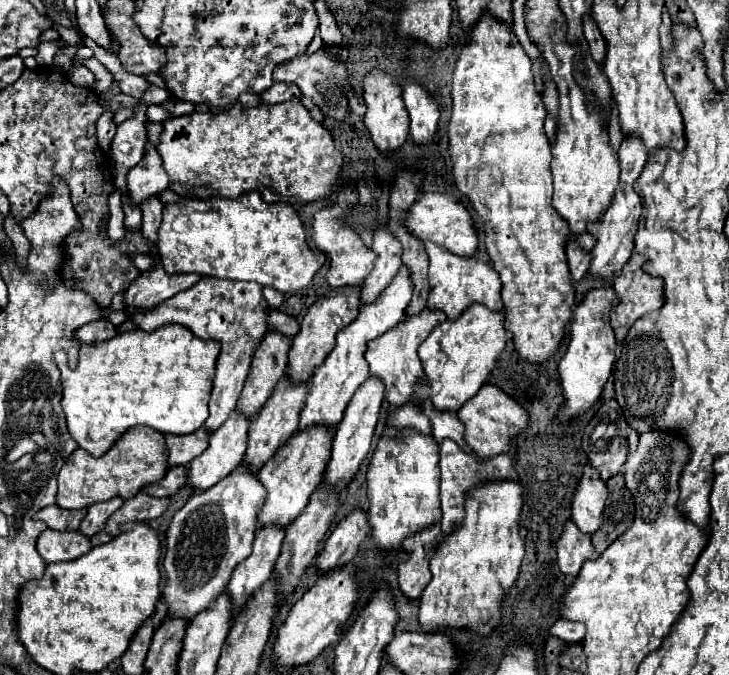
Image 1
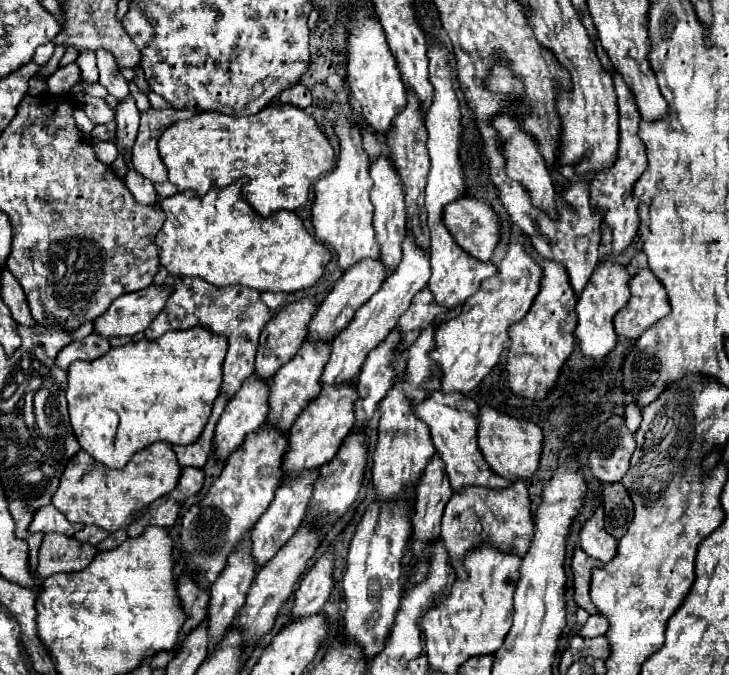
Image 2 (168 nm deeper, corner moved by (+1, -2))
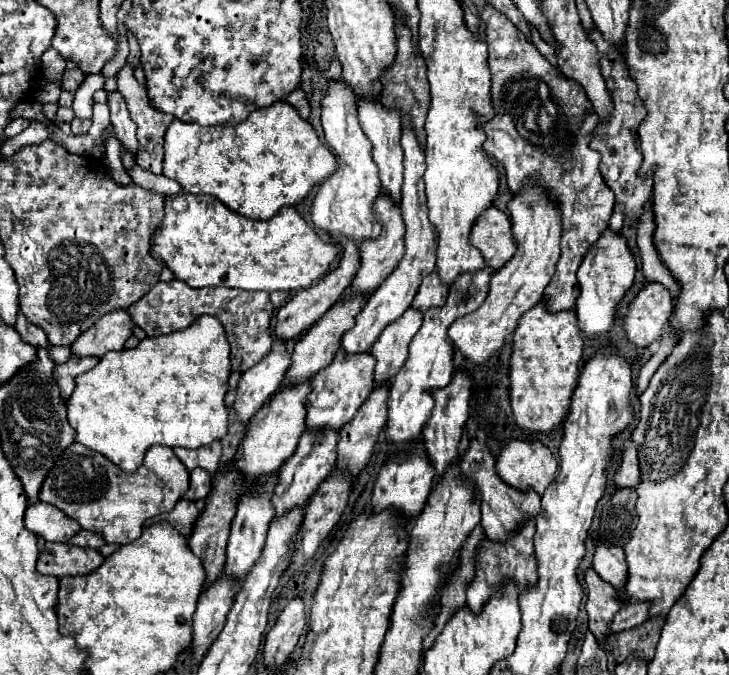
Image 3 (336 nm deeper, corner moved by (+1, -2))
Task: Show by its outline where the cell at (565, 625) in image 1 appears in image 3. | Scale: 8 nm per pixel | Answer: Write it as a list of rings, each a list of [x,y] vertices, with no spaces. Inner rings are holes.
[[[640,602],[640,604],[624,604],[622,610],[614,616],[612,630],[614,632],[628,630],[628,628],[644,624],[648,618],[650,618],[648,616],[648,604],[644,604],[644,602]]]

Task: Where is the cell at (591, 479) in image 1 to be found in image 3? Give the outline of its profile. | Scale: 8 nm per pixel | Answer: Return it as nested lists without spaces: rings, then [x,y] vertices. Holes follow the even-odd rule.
[[[598,544],[594,554],[594,570],[600,574],[602,580],[612,584],[616,590],[624,590],[628,580],[628,564],[624,560],[624,550],[618,546]]]

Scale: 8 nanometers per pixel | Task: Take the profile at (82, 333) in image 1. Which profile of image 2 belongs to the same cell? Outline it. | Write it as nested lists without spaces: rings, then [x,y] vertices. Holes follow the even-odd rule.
[[[90,334],[84,340],[74,340],[68,346],[64,346],[56,356],[56,364],[66,370],[74,360],[94,360],[106,354],[108,350],[110,350],[110,344],[108,340],[104,340],[104,336]]]

